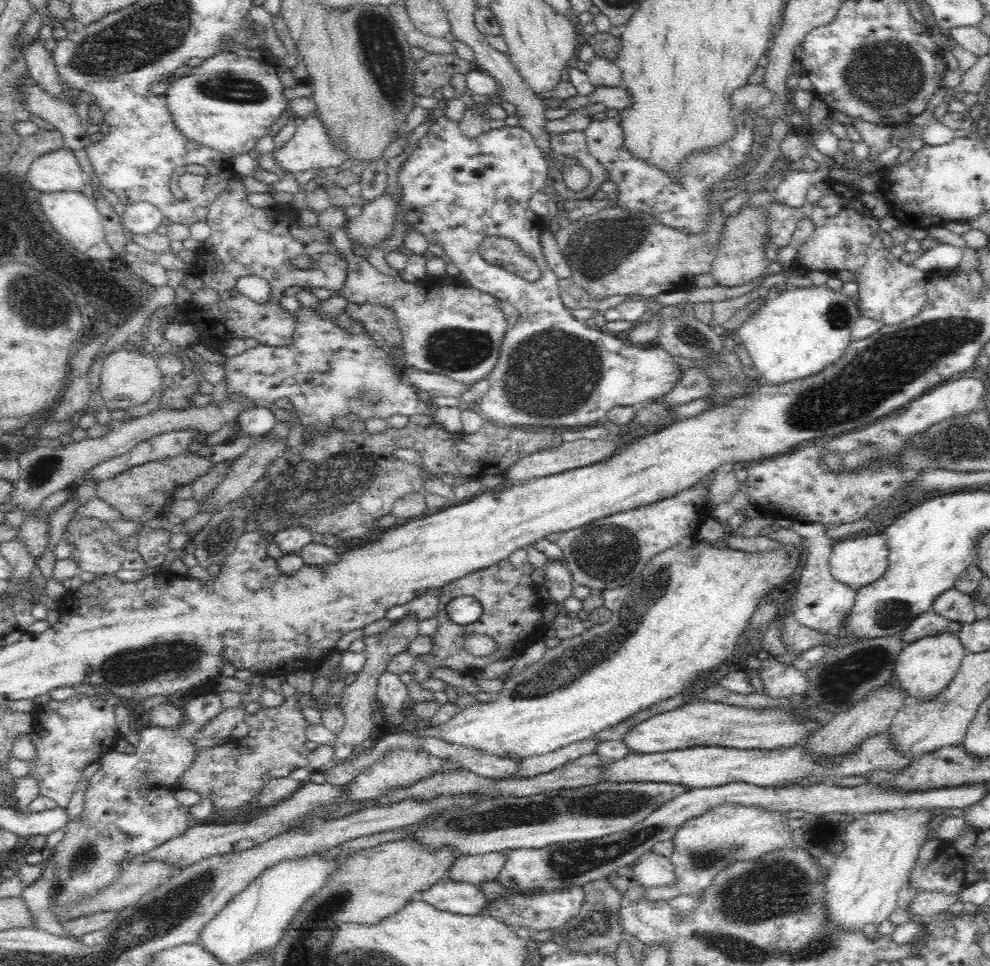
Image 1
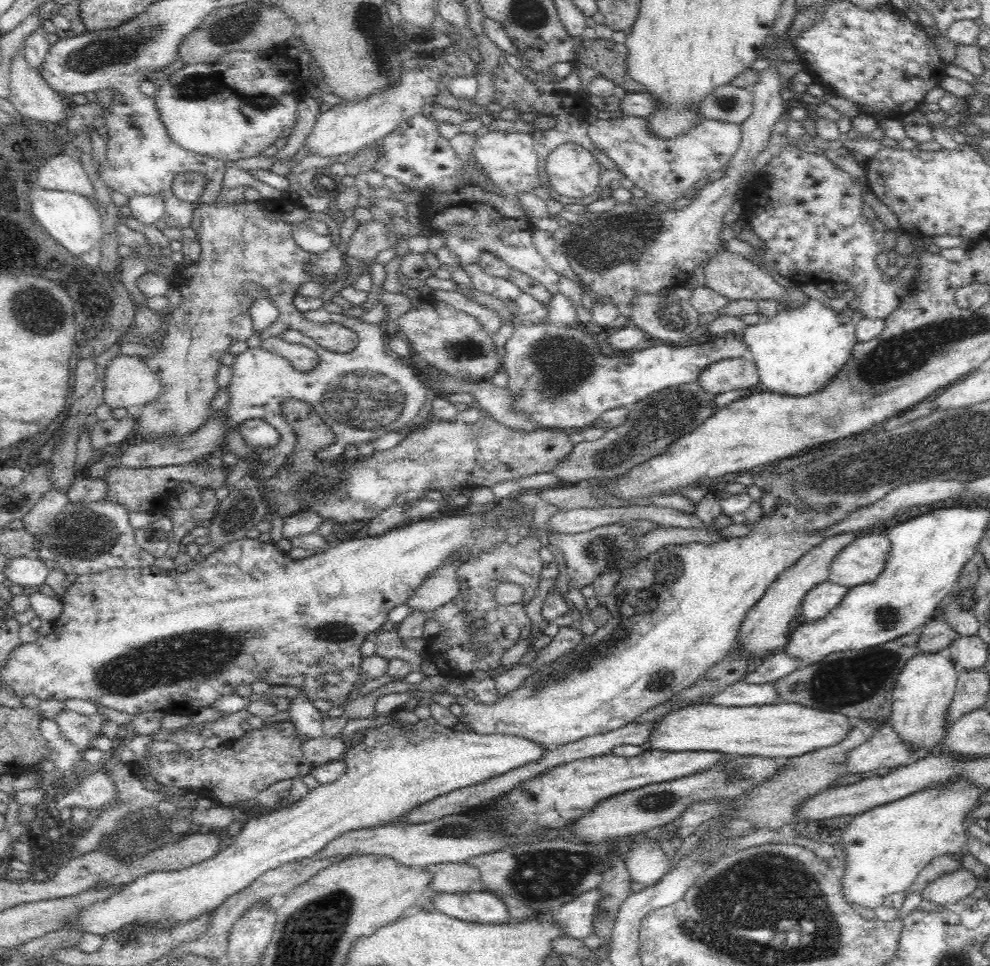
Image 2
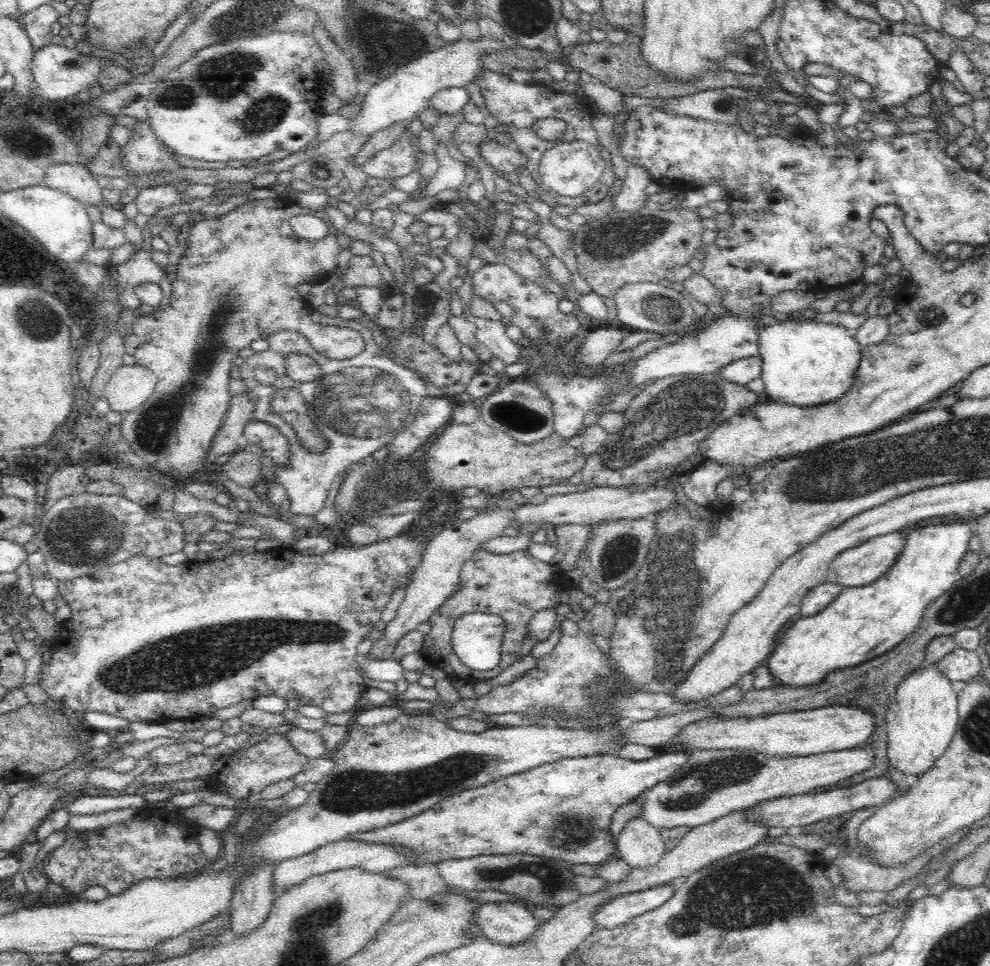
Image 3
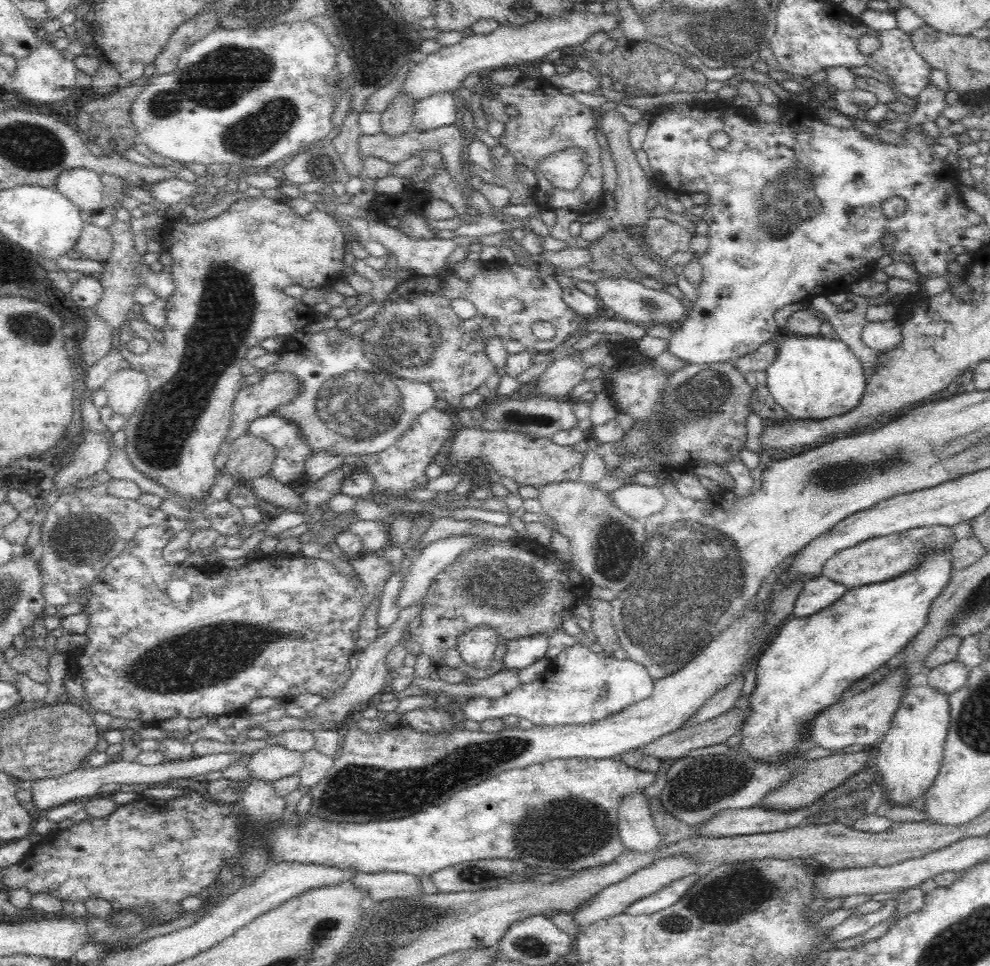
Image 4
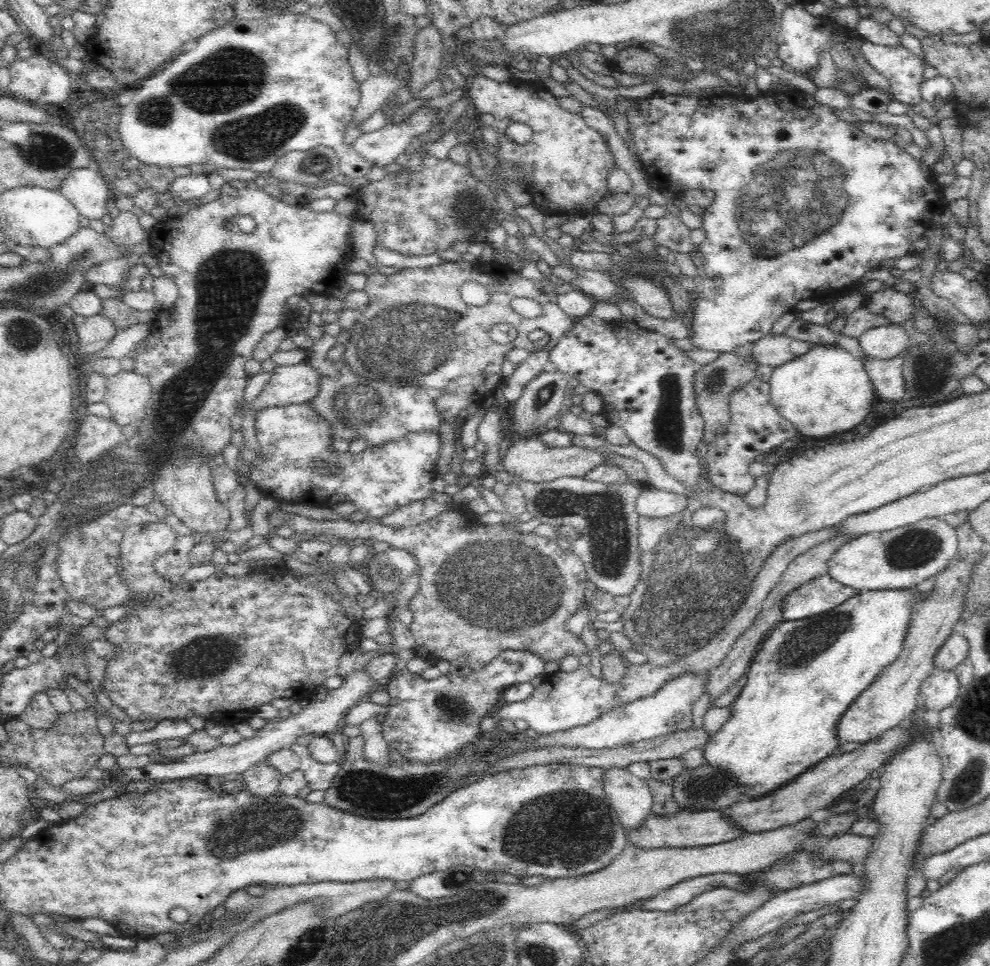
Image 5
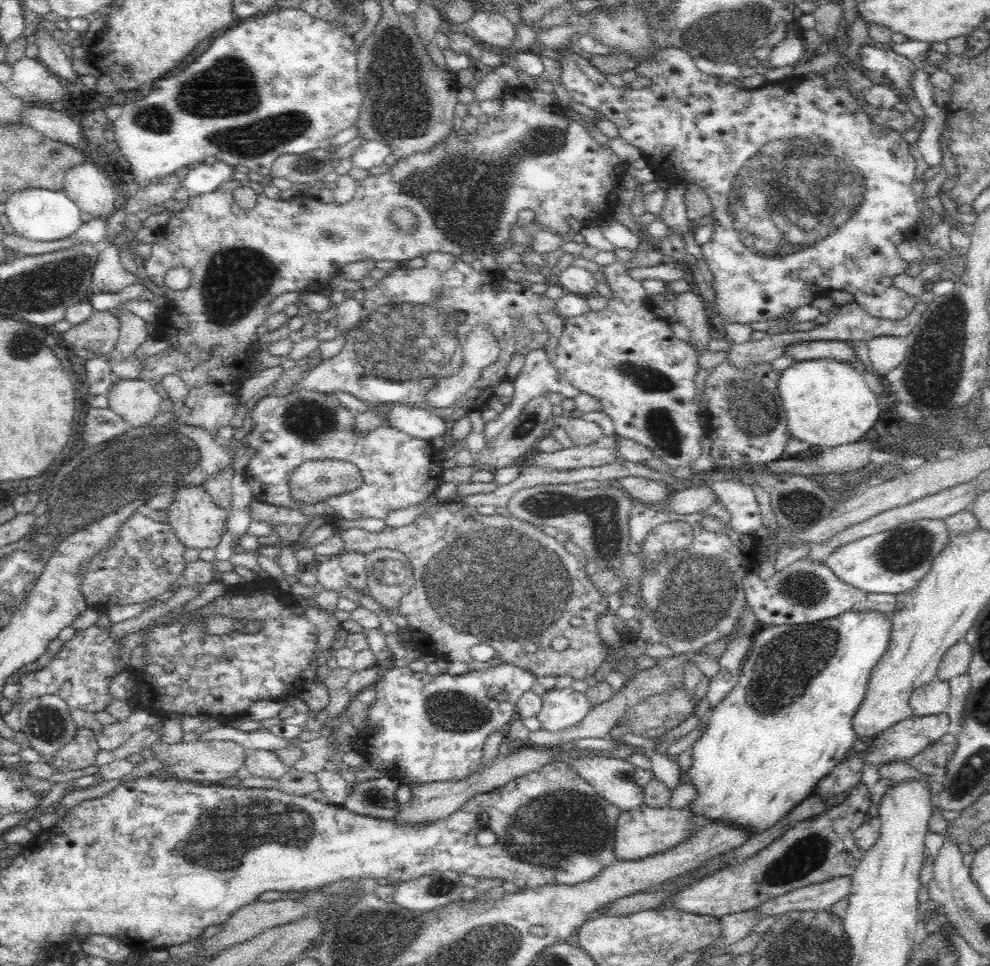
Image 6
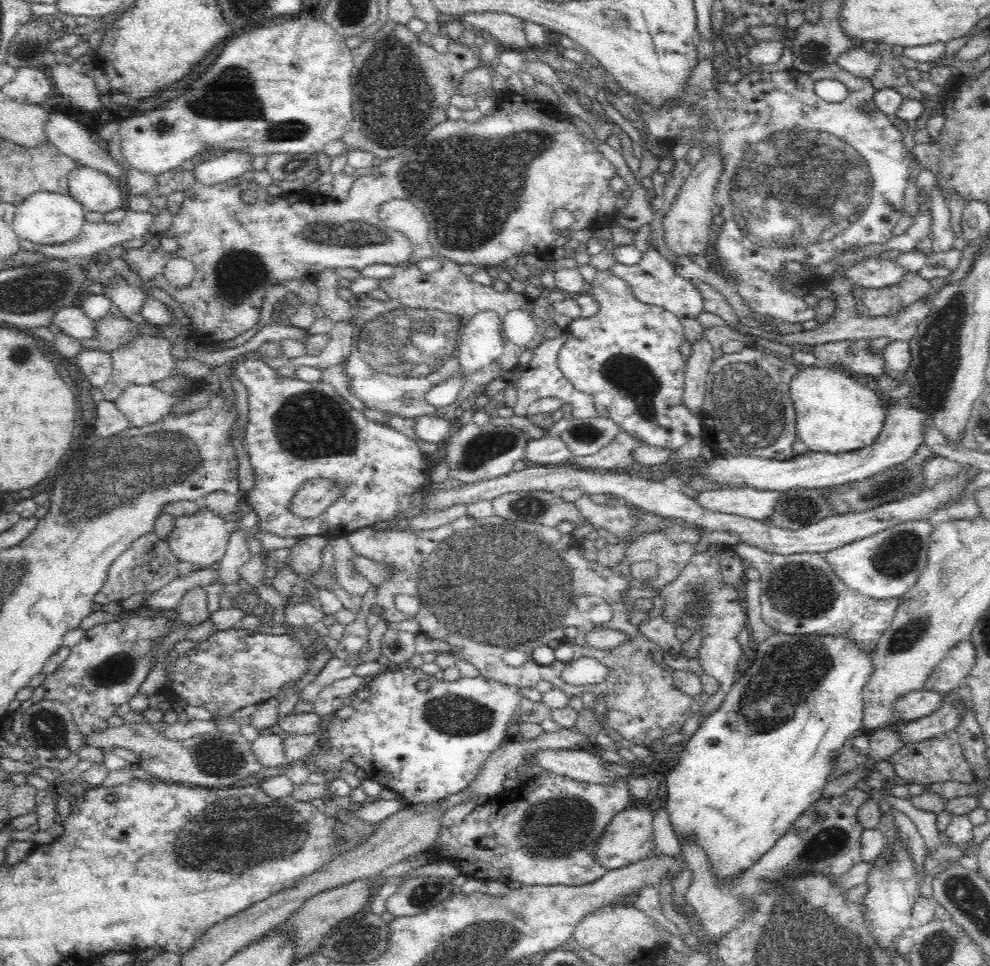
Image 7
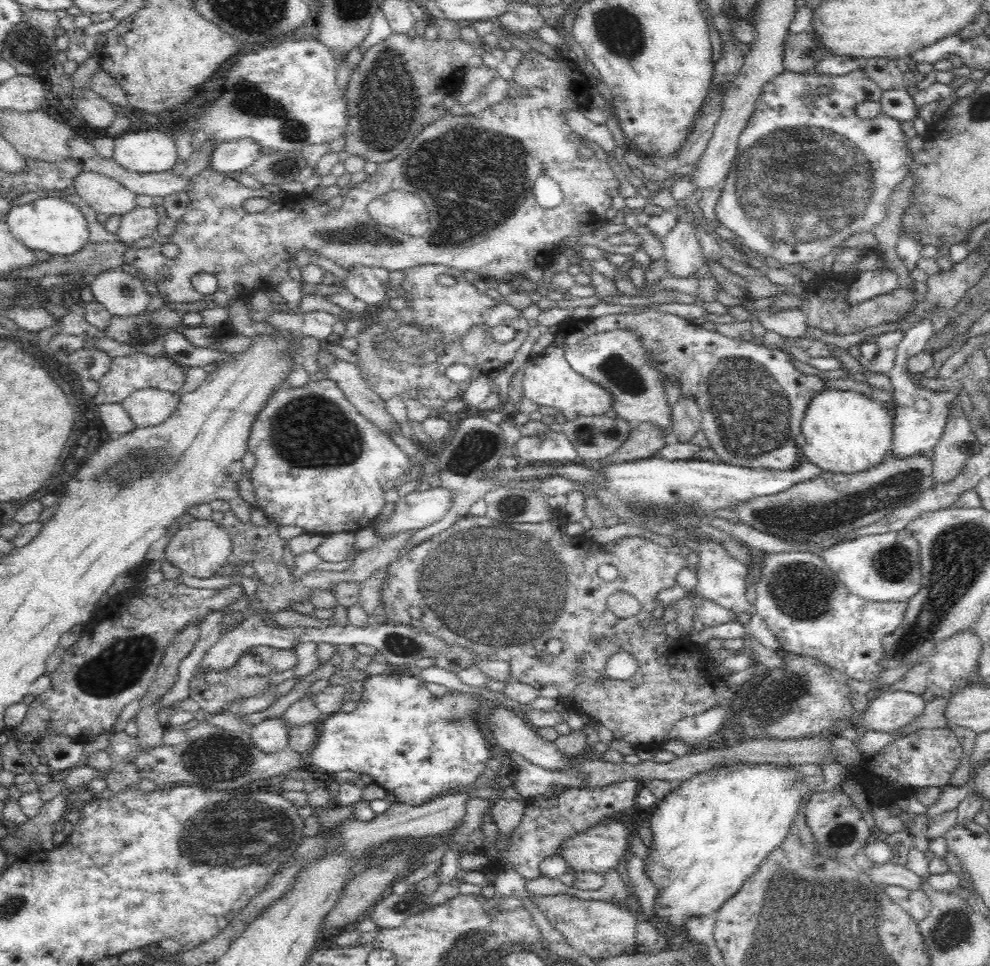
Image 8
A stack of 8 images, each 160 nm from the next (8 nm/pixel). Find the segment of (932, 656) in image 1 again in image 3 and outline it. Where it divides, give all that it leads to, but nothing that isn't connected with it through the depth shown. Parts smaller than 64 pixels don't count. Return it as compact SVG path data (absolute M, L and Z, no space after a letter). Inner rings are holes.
M938 666L916 668L904 676L885 714L889 764L915 780L942 756L959 723L957 693L958 686L946 678Z

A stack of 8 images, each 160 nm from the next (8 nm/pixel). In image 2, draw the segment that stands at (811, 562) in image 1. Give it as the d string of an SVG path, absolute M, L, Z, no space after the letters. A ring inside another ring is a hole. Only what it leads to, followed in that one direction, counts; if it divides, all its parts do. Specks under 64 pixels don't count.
M828 580L808 590L804 594L802 603L799 605L800 613L806 618L806 622L813 623L824 618L842 602L848 587L832 583Z

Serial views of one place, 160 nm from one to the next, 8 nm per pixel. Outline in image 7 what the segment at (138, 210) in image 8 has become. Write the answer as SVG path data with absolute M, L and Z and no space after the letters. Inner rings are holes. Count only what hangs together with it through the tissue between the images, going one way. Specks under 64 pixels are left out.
M127 210L125 217L120 222L108 223L107 221L101 221L94 223L85 221L82 228L80 228L80 232L70 238L68 242L62 242L62 244L36 244L34 248L38 253L48 258L80 260L84 256L95 255L108 247L122 244L132 238L141 238L150 230L152 218L153 216L148 211L136 212Z

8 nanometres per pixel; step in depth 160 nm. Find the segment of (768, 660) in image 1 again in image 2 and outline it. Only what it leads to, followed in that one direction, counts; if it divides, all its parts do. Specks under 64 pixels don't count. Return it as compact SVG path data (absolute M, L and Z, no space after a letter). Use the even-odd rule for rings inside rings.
M742 680L728 686L722 692L716 693L708 702L712 704L721 704L722 706L754 706L754 704L776 704L780 702L779 694L775 684L777 680L772 682L762 682L762 684L750 684Z

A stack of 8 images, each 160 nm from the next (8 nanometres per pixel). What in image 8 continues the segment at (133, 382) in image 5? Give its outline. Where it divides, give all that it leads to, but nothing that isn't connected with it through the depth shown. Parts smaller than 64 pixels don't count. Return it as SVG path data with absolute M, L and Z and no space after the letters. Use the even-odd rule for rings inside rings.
M140 388L130 392L122 406L129 414L135 428L163 423L178 406L182 391L168 392L157 388Z

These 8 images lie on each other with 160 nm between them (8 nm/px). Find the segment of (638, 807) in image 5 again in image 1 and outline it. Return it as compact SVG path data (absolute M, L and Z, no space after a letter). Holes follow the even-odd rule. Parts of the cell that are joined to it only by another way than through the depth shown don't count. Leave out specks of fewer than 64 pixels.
M646 851L633 862L633 875L644 887L675 885L675 868L669 857Z

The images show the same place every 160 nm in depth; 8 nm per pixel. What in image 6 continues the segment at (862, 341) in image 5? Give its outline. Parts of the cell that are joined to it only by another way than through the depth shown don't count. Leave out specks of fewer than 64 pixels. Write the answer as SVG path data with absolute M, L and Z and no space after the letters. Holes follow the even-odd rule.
M872 336L867 340L872 372L879 377L896 368L907 351L907 342L904 336Z

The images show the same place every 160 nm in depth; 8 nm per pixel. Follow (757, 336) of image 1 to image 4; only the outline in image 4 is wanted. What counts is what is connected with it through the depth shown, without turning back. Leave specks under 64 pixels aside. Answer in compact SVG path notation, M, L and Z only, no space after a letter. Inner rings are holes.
M780 331L776 337L778 354L764 370L768 391L793 418L828 418L844 414L860 402L866 388L864 367L850 347L839 338L801 336Z

